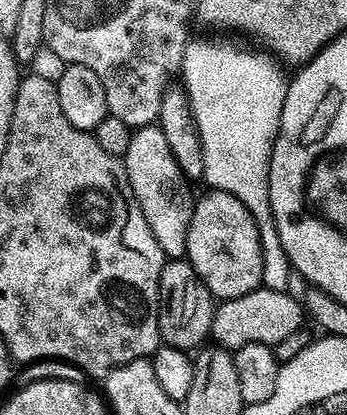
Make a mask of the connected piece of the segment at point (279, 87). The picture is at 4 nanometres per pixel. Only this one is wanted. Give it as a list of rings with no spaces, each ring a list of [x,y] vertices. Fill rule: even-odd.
[[[192,39],[183,55],[182,87],[191,103],[191,117],[201,138],[201,150],[205,158],[203,180],[212,189],[228,192],[236,196],[253,214],[255,225],[263,247],[263,282],[262,287],[278,292],[288,291],[293,269],[281,246],[281,234],[277,234],[277,222],[273,218],[273,206],[269,206],[269,162],[275,145],[275,135],[281,122],[281,110],[285,106],[285,94],[288,81],[283,80],[279,67],[266,55],[257,56],[253,52],[237,52],[225,46],[210,44],[207,40]]]

